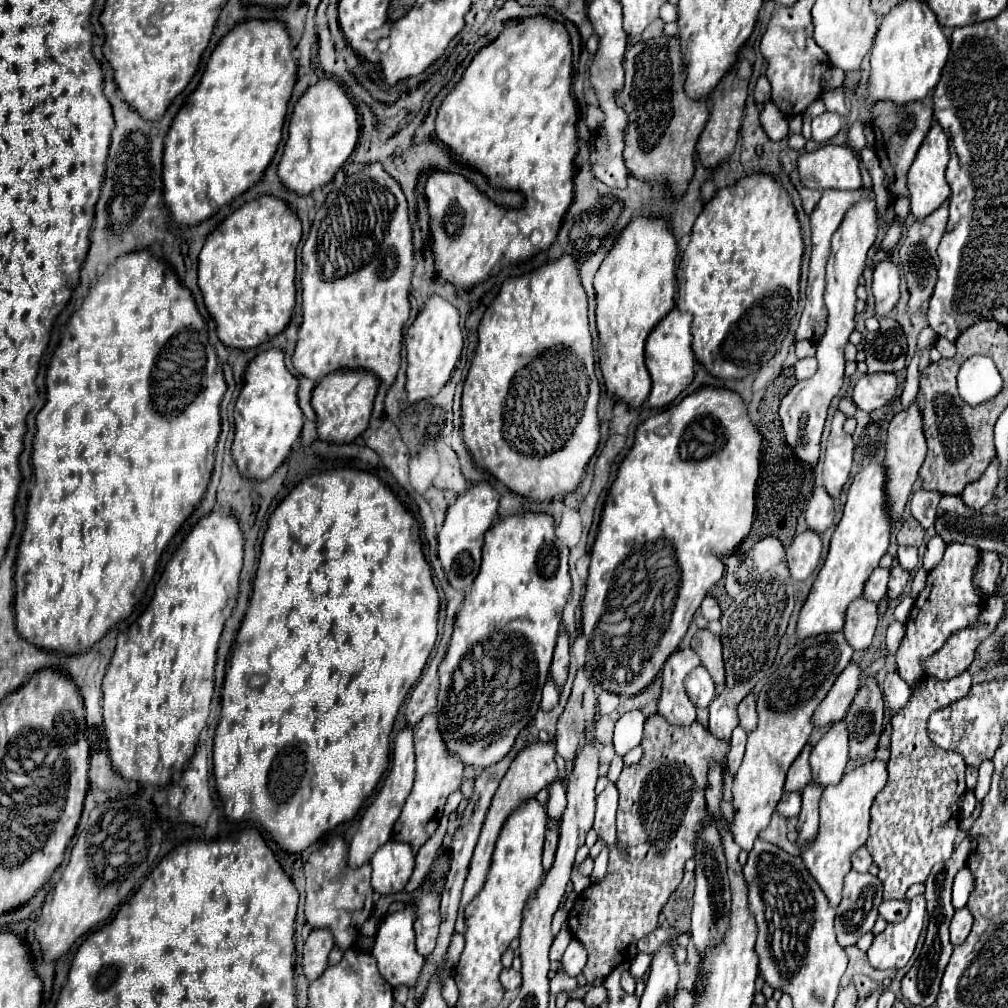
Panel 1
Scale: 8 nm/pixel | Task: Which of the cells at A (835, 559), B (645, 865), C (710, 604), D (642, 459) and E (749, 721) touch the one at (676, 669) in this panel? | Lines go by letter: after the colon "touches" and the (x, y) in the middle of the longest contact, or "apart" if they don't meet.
A: apart
B: touches (670, 721)
C: apart
D: touches (667, 659)
E: apart

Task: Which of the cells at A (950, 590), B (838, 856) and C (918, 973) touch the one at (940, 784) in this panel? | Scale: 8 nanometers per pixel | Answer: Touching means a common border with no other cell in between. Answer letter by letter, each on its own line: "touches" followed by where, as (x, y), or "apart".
A: touches (920, 684)
B: touches (872, 803)
C: touches (939, 863)

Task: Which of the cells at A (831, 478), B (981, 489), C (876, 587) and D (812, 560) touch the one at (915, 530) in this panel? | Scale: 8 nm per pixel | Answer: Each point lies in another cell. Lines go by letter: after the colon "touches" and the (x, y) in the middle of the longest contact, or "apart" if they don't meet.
A: apart
B: apart
C: apart
D: apart

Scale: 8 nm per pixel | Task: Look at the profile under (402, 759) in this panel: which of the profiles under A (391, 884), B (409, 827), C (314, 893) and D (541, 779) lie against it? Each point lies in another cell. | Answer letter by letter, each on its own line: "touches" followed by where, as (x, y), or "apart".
A: touches (379, 847)
B: touches (412, 782)
C: touches (353, 865)
D: apart

